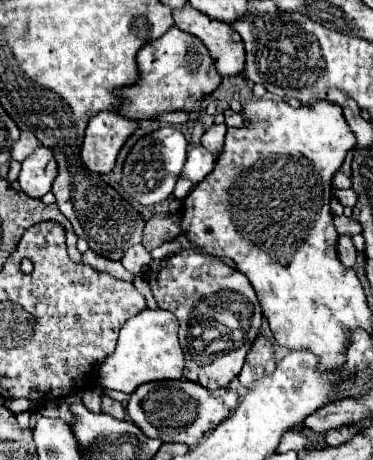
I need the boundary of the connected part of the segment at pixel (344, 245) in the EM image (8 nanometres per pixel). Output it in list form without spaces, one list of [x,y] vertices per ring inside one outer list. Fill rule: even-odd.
[[[341,235],[339,241],[337,241],[337,255],[341,259],[341,263],[351,269],[355,265],[355,257],[357,257],[357,251],[353,247],[353,241],[349,235]]]

